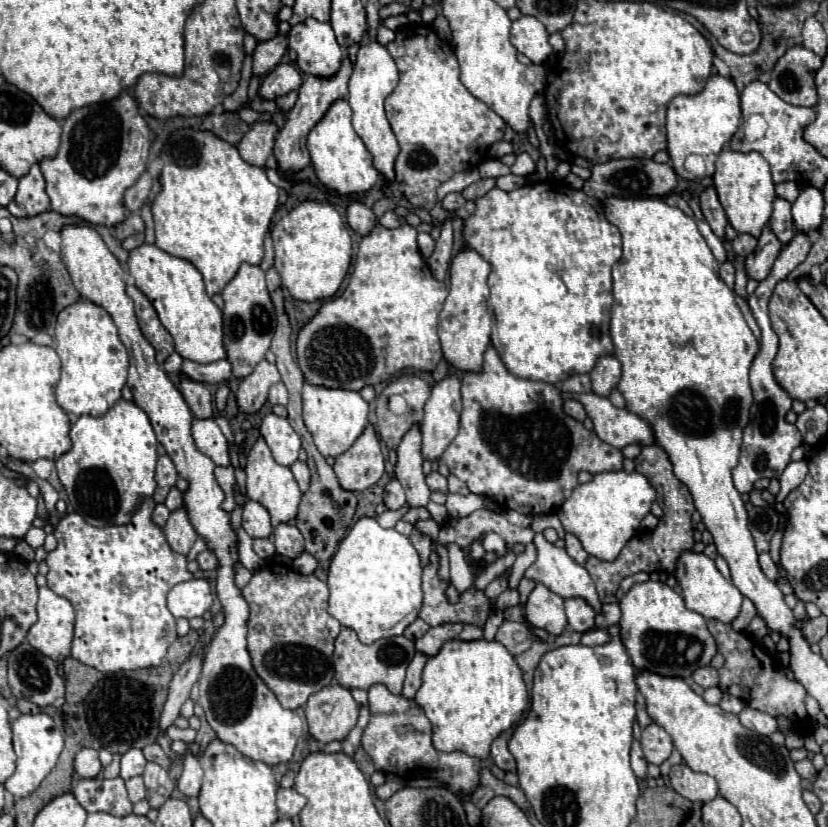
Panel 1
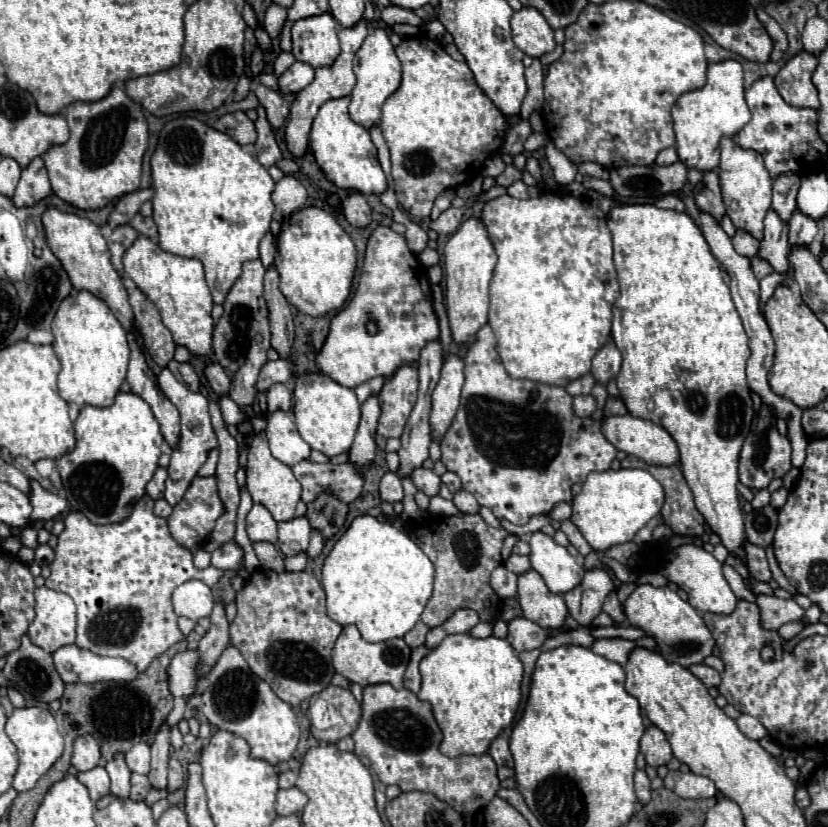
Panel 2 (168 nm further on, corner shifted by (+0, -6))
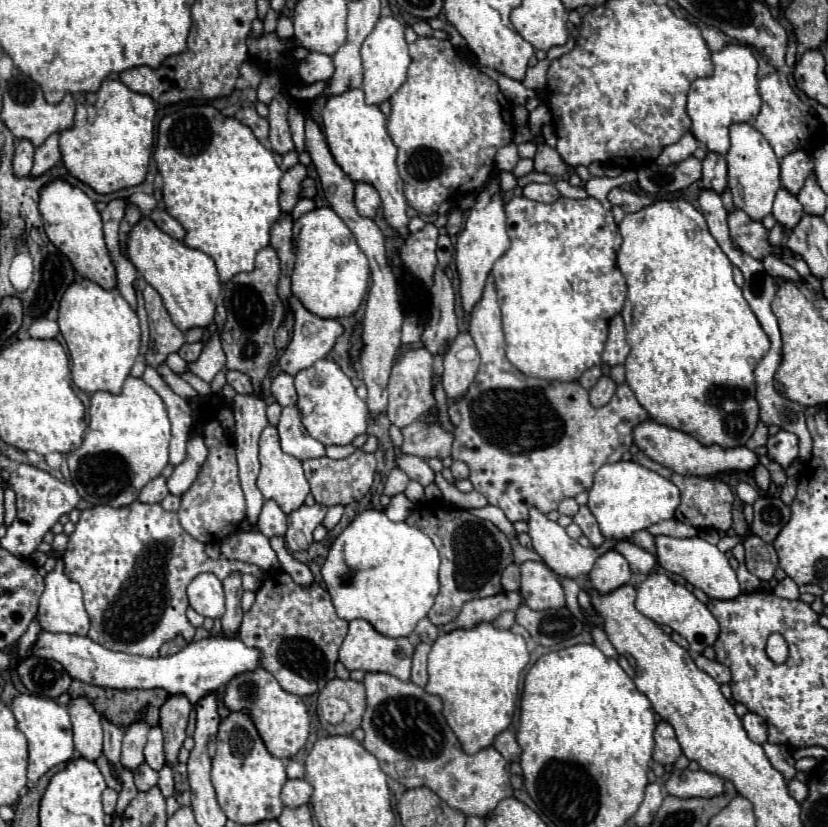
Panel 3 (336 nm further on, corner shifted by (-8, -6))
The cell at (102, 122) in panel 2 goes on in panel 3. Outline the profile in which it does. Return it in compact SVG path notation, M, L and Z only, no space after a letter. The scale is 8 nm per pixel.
M106 79L96 93L76 95L74 127L60 133L64 167L100 195L144 183L155 143L155 116L155 102L130 91L120 79Z

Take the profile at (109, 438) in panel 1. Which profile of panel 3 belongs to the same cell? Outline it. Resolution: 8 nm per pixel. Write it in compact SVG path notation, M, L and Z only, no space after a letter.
M128 377L120 395L110 395L106 391L98 391L90 399L90 425L86 429L82 445L68 455L68 467L74 481L74 487L84 503L88 505L108 505L114 509L128 507L134 503L142 491L142 487L156 479L162 469L168 465L168 443L170 443L170 421L166 415L166 407L158 393L148 387L142 379Z

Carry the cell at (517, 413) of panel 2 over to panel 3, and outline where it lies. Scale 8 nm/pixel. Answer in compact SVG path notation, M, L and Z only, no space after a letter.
M492 277L478 307L474 307L474 315L470 319L470 335L476 343L482 363L464 399L452 403L448 409L454 425L454 443L450 457L468 465L474 489L482 493L490 505L500 507L506 513L508 521L528 521L530 507L536 507L542 513L554 511L562 499L576 497L580 491L590 489L596 471L606 463L620 461L622 455L632 447L632 429L638 423L646 421L648 413L626 383L616 389L608 405L594 409L588 401L588 391L582 389L580 383L558 383L526 377L506 359L500 307L496 301Z

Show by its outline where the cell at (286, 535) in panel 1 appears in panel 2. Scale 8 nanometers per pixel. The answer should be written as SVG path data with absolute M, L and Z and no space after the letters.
M294 517L290 521L278 523L278 547L284 555L292 557L308 549L310 521L306 517Z

